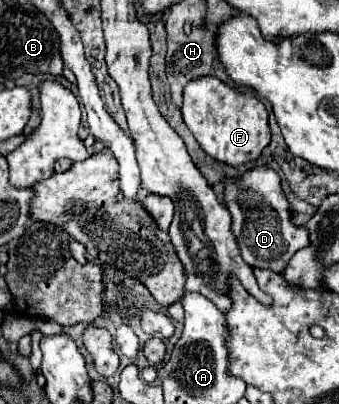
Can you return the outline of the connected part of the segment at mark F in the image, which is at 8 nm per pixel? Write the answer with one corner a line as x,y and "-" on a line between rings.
201,76
201,80
193,80
193,84
185,86
181,112
187,128
193,132
201,148
211,158
233,168
255,162
261,156
263,148
267,148
271,142
267,110
263,102
253,94
241,94
235,88
229,88
215,76

